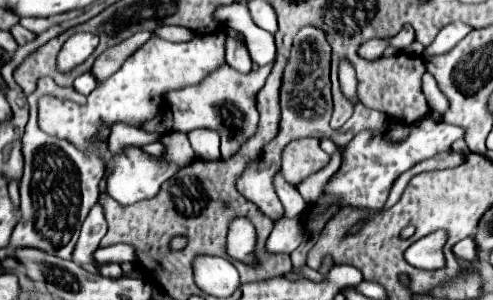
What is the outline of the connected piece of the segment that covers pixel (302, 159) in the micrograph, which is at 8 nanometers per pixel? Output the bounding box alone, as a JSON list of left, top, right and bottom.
[281,138,330,186]

